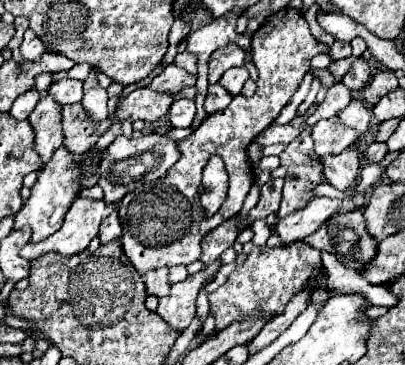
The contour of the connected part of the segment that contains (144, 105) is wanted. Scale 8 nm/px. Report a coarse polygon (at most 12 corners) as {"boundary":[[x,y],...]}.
{"boundary":[[149,87],[121,99],[119,123],[155,123],[169,111],[173,95]]}

